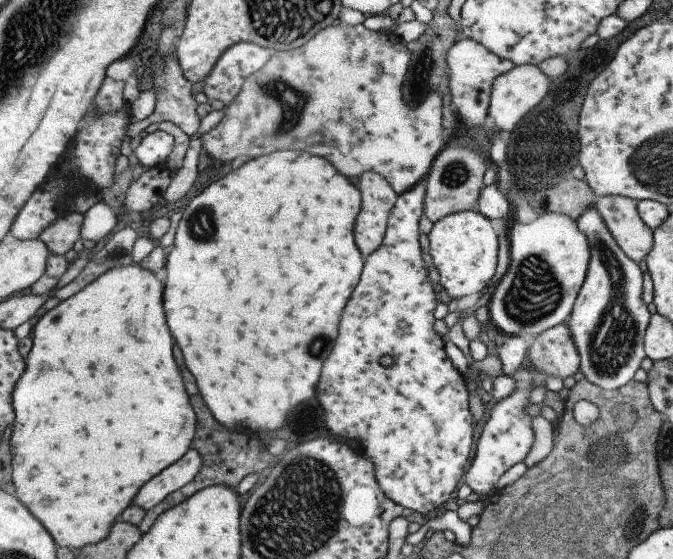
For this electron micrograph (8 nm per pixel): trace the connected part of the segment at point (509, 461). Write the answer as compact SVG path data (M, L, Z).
M532 366L528 370L517 370L511 376L515 377L518 389L510 397L502 399L495 405L482 428L471 468L467 469L465 475L465 483L480 496L479 499L487 501L487 498L495 492L495 484L501 480L501 476L515 464L524 462L535 442L532 418L525 412L525 406L529 404L529 396L531 396L531 384L533 384L531 374L533 373L535 370Z

